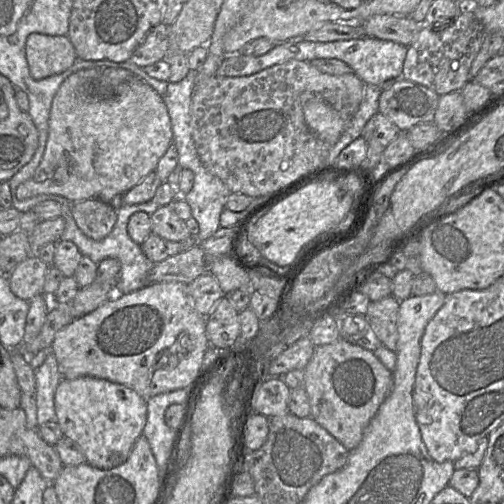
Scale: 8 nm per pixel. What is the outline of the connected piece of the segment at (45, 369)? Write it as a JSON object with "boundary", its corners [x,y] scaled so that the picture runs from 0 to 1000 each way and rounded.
{"boundary":[[[97,696],[85,722],[67,736],[71,774],[67,780],[73,806],[73,839],[83,843],[109,831],[107,784],[123,748],[115,718]]]}

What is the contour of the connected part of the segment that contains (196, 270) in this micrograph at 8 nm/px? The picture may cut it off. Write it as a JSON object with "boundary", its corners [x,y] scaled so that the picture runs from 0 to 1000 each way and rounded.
{"boundary":[[[391,480],[377,494],[308,522],[294,544],[294,563],[313,560],[375,563],[411,538],[413,520]]]}

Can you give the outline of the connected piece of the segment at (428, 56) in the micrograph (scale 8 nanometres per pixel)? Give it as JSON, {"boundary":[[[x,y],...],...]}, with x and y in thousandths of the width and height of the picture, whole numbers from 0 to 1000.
{"boundary":[[[937,24],[913,26],[881,60],[861,60],[837,50],[827,75],[810,91],[798,155],[835,167],[871,190],[915,181],[933,159],[933,135],[956,95],[960,73],[962,56]]]}

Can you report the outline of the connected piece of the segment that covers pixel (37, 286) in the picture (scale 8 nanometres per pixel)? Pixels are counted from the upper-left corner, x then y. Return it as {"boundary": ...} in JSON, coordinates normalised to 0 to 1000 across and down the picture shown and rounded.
{"boundary":[[[69,506],[34,524],[16,546],[26,583],[56,599],[85,583],[93,534],[95,526]]]}

